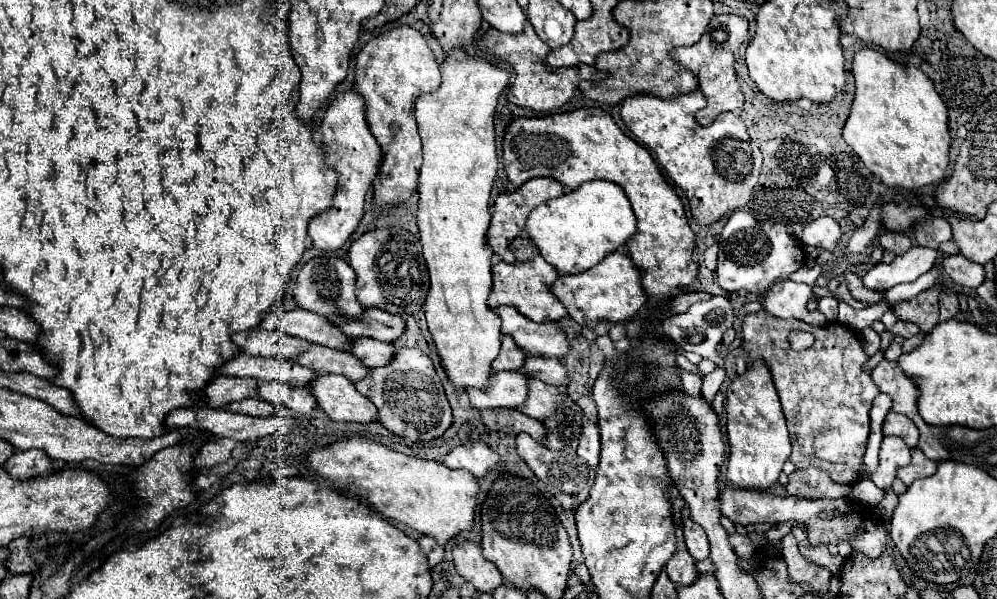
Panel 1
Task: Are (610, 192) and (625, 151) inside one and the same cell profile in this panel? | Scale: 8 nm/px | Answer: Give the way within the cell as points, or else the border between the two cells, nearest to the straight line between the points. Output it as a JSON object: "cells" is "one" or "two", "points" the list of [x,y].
{"cells":"two","points":[[571,190],[578,189],[587,181],[605,180],[617,183],[627,194],[637,222]]}

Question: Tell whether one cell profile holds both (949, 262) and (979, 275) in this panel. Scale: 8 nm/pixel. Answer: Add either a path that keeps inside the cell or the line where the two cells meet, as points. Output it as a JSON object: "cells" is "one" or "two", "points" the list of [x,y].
{"cells":"one","points":[[964,265]]}

